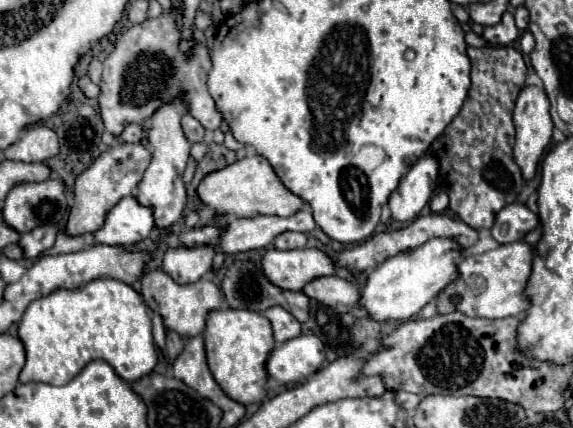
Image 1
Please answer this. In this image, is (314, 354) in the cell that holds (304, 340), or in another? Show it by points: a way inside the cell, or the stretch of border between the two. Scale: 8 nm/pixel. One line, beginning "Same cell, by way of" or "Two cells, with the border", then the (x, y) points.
Same cell, by way of (307, 347)

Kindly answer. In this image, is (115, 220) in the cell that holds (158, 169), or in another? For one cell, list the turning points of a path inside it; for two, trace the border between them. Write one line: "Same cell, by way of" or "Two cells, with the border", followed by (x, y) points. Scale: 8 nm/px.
Two cells, with the border (134, 193), (135, 196), (138, 198), (138, 201), (142, 205), (152, 207), (155, 225)

